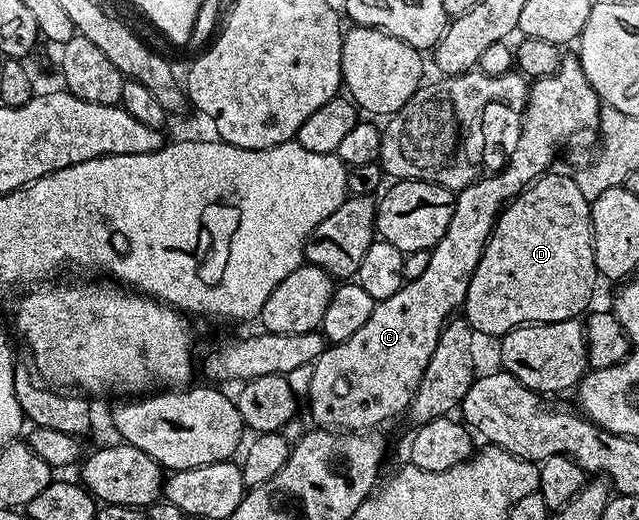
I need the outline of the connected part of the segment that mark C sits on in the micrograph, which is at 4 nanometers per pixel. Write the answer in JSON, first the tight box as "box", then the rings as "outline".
{"box":[307,57,603,432],"outline":[[[562,57],[553,74],[538,78],[528,87],[524,113],[521,115],[521,133],[515,150],[508,156],[508,162],[500,173],[478,178],[462,190],[456,191],[451,212],[451,224],[447,224],[447,232],[439,244],[429,251],[427,268],[423,268],[423,276],[410,278],[405,285],[387,300],[376,303],[371,312],[371,320],[355,332],[347,340],[330,345],[316,361],[313,362],[311,386],[307,395],[309,410],[318,427],[322,430],[338,432],[373,432],[384,422],[397,418],[408,411],[411,400],[423,380],[423,372],[431,360],[431,352],[435,352],[435,344],[439,340],[441,330],[446,322],[464,307],[467,288],[479,260],[483,256],[486,244],[497,223],[501,211],[521,193],[532,186],[542,174],[550,169],[557,149],[568,138],[581,134],[598,125],[603,103],[598,98],[595,88],[585,78],[580,57]]]}

